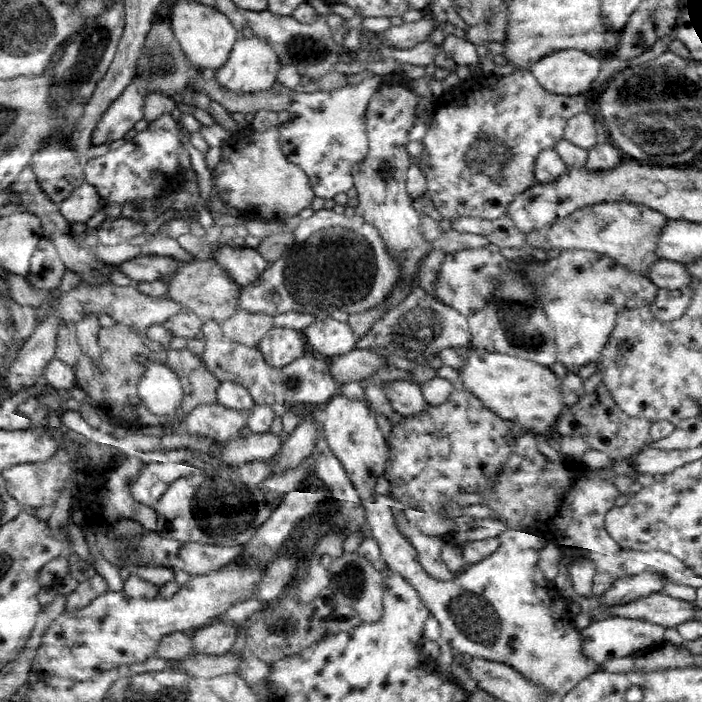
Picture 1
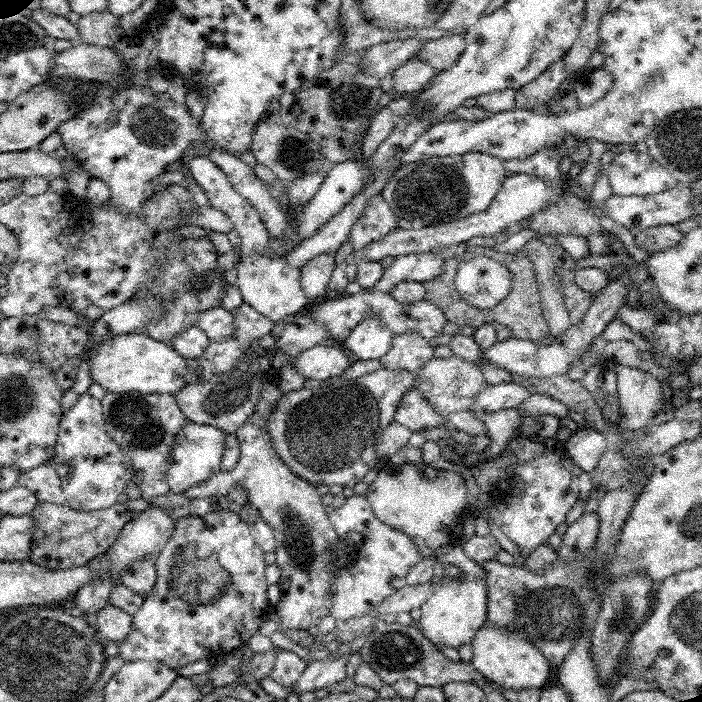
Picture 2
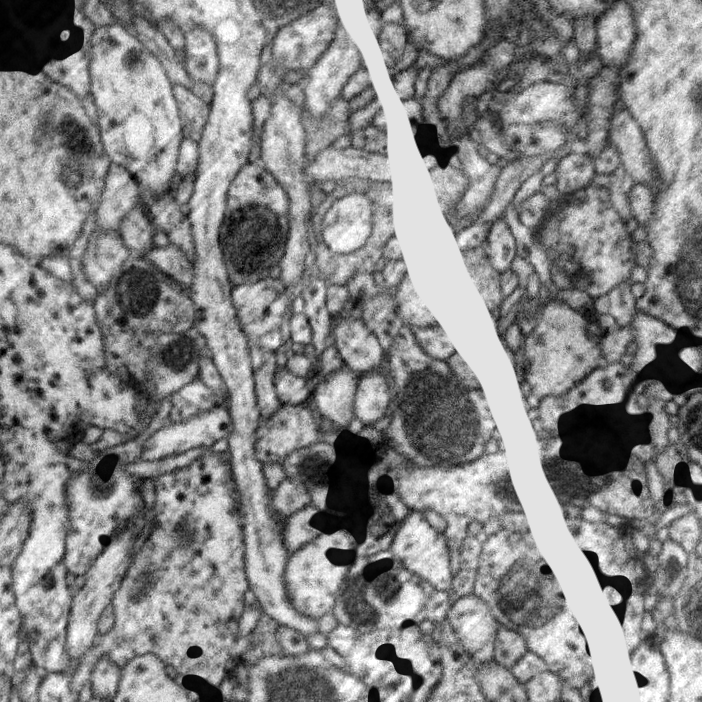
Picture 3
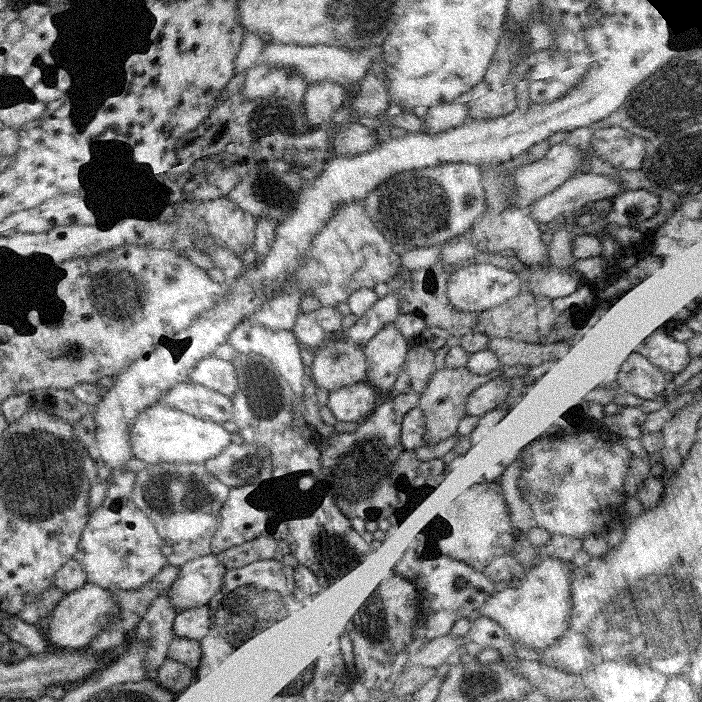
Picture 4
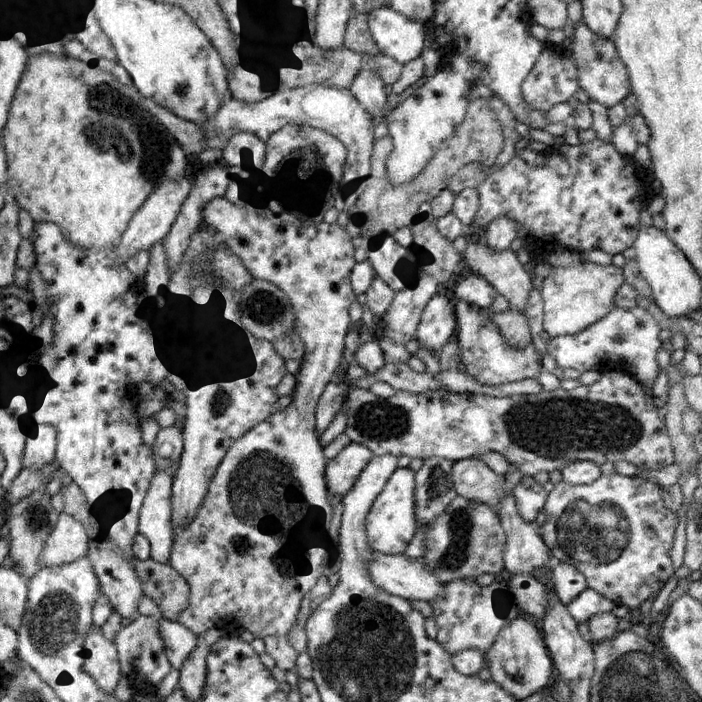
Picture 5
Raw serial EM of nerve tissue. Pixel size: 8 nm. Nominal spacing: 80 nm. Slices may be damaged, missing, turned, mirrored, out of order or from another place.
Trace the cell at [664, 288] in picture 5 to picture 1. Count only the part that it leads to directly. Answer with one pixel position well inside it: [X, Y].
[252, 63]

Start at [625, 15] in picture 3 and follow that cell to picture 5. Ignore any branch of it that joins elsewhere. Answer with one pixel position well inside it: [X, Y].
[602, 11]

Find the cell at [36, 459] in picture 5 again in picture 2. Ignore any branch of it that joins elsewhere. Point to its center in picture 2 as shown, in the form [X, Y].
[83, 1]

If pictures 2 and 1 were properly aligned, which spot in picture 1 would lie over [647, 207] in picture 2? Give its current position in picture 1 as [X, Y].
[27, 449]

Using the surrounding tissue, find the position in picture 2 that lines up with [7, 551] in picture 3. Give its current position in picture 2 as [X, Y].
[58, 68]

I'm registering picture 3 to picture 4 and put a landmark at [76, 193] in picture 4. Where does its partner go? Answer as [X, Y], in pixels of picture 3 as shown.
[90, 482]

